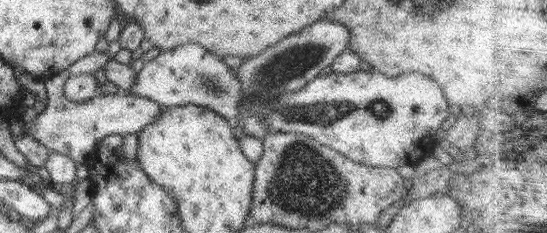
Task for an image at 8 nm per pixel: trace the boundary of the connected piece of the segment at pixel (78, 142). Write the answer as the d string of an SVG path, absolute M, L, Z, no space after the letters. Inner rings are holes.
M66 69L46 78L44 83L48 103L45 109L35 117L33 126L23 123L21 119L17 129L28 136L34 136L50 152L68 155L80 168L99 140L108 135L125 136L138 133L146 125L150 125L164 108L151 99L132 93L98 94L88 101L75 102L64 96L64 84L68 78L69 73Z

